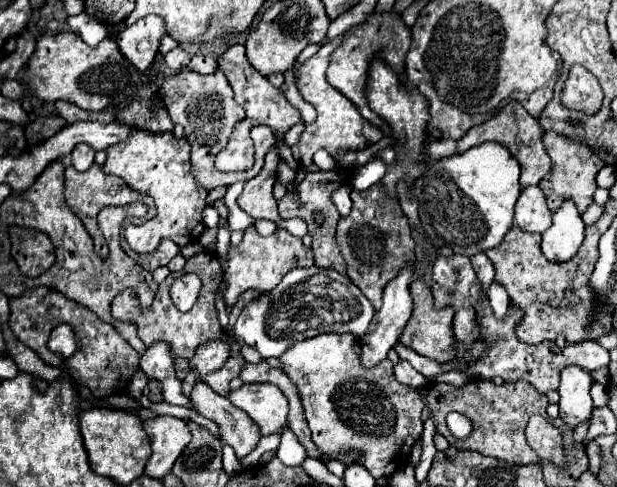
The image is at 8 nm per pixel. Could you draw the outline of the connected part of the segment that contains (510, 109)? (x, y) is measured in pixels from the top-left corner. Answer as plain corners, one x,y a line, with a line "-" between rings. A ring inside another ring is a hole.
510,101
498,115
494,115
492,119
488,119
486,123
478,125
478,127
472,127
460,141
458,141
458,153
464,153
480,143
486,143
486,141
498,141
502,145
508,147
508,151
512,151
512,155
518,159
518,163
522,165
522,179
520,179
520,185
522,187
530,187
530,185
538,185
546,173
550,171
552,163
550,163
550,157
546,155
546,149
544,149
544,143
542,143
542,137
544,137
544,131
538,123
536,117
532,117
524,107
522,103
518,101

